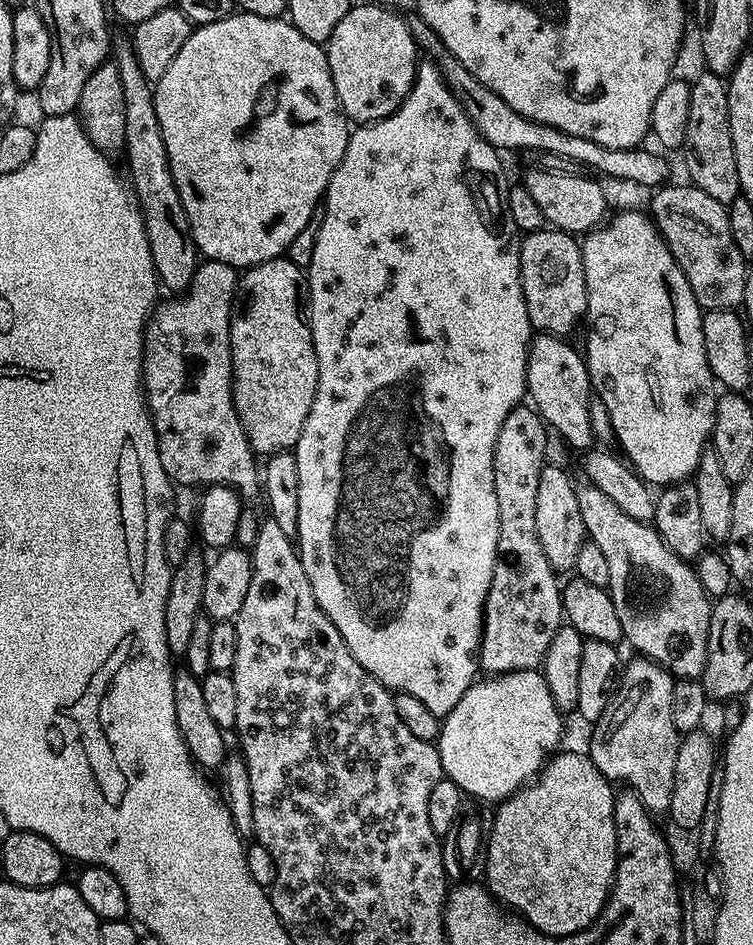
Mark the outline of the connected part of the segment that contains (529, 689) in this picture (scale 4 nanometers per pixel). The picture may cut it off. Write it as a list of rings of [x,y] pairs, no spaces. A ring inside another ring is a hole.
[[[518,670],[501,676],[485,675],[473,682],[466,694],[462,694],[458,706],[454,706],[454,710],[443,717],[435,745],[442,758],[445,777],[455,782],[465,797],[472,799],[473,796],[476,800],[485,800],[489,806],[495,806],[529,783],[561,747],[563,719],[565,717],[560,707],[554,698],[550,698],[550,686],[546,686],[543,671]]]

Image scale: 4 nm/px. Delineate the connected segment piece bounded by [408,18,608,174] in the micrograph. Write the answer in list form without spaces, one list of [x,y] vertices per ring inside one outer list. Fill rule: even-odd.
[[[412,18],[408,20],[408,26],[417,45],[421,49],[429,48],[437,56],[435,59],[443,71],[445,80],[460,99],[460,105],[464,108],[466,118],[470,118],[470,122],[478,130],[478,134],[483,140],[490,142],[497,150],[503,150],[505,153],[507,153],[506,151],[526,152],[532,148],[531,150],[536,152],[549,152],[555,156],[564,156],[567,160],[572,161],[573,165],[580,167],[581,164],[584,167],[581,169],[591,170],[596,174],[600,173],[600,158],[602,158],[602,152],[608,149],[606,146],[602,146],[590,138],[566,134],[557,128],[527,120],[522,114],[518,114],[518,110],[506,106],[506,102],[502,102],[502,98],[498,98],[498,94],[494,94],[494,90],[482,86],[482,82],[478,82],[478,78],[474,78],[474,74],[470,74],[470,70],[466,70],[466,66],[462,66],[462,62],[458,62],[458,58],[454,58],[454,54],[448,52],[448,48],[440,40],[439,34],[426,21]]]

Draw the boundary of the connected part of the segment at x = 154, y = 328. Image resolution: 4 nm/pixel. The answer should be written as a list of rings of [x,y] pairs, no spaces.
[[[205,259],[197,263],[188,289],[168,299],[172,300],[157,303],[144,326],[142,369],[144,398],[152,416],[162,470],[177,485],[227,486],[244,498],[255,492],[257,495],[262,480],[258,456],[246,438],[232,397],[232,314],[238,300],[237,269],[226,262]]]

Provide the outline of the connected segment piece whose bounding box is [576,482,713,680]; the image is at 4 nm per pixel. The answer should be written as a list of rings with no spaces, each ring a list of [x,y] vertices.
[[[587,482],[576,484],[578,510],[582,510],[582,522],[587,539],[602,550],[610,569],[610,582],[607,590],[612,596],[614,610],[618,610],[618,622],[622,622],[622,634],[626,644],[633,648],[645,660],[660,664],[673,677],[682,680],[699,680],[706,666],[706,646],[710,634],[710,614],[713,601],[702,590],[698,582],[696,569],[687,560],[683,560],[657,534],[651,523],[630,518],[598,486]]]

